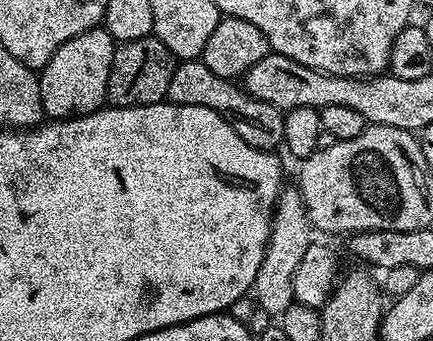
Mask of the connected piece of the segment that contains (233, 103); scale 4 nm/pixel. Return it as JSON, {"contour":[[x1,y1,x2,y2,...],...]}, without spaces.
{"contour":[[201,59,193,61,180,60,173,71,173,80,169,82,166,100,172,105,196,105,209,107,209,111,217,111,245,143,264,151,275,151,283,145,285,123,284,110,273,107,273,103,265,103,253,95,249,95,242,84,236,83,230,77,213,75,209,67]]}

